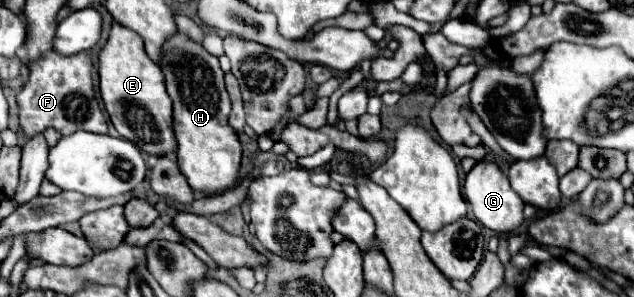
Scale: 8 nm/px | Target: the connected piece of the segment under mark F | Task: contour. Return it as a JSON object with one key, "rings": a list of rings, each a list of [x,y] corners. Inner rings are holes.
{"rings":[[[54,50],[44,54],[30,68],[28,84],[18,94],[20,128],[24,130],[24,134],[30,138],[34,134],[44,132],[50,126],[54,126],[62,134],[72,134],[76,130],[88,130],[96,134],[108,132],[90,76],[92,76],[90,50],[78,52],[74,56],[56,54]]]}

